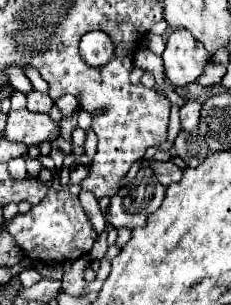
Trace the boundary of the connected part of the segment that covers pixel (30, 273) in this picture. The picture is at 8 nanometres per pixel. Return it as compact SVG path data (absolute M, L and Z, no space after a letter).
M26 269L17 275L23 286L31 287L41 280L42 276L34 269Z

